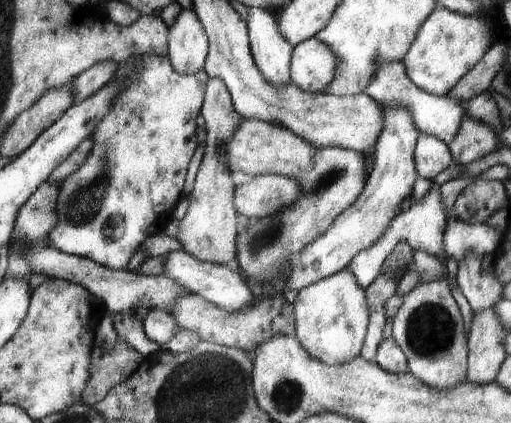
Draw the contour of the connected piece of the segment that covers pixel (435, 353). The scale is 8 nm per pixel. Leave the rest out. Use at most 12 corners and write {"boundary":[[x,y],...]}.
{"boundary":[[446,281],[403,298],[392,338],[441,391],[467,381],[469,338]]}

